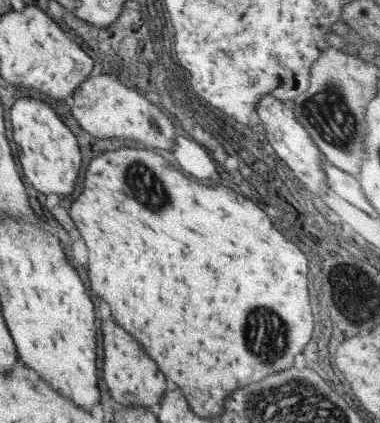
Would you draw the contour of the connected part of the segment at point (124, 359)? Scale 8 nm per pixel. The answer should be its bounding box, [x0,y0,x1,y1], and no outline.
[102,319,166,407]

